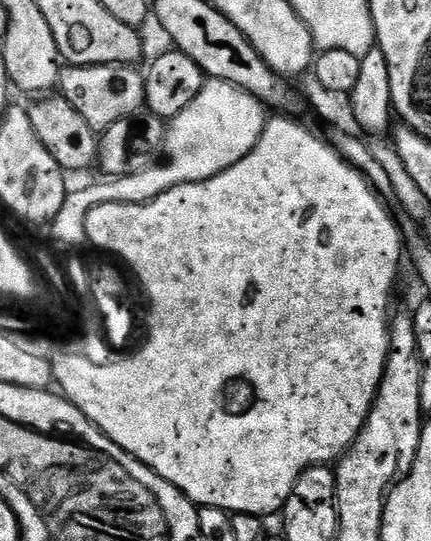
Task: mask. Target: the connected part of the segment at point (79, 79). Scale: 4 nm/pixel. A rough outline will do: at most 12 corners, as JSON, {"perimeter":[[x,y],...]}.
{"perimeter":[[67,64],[57,92],[102,130],[144,107],[134,64]]}

